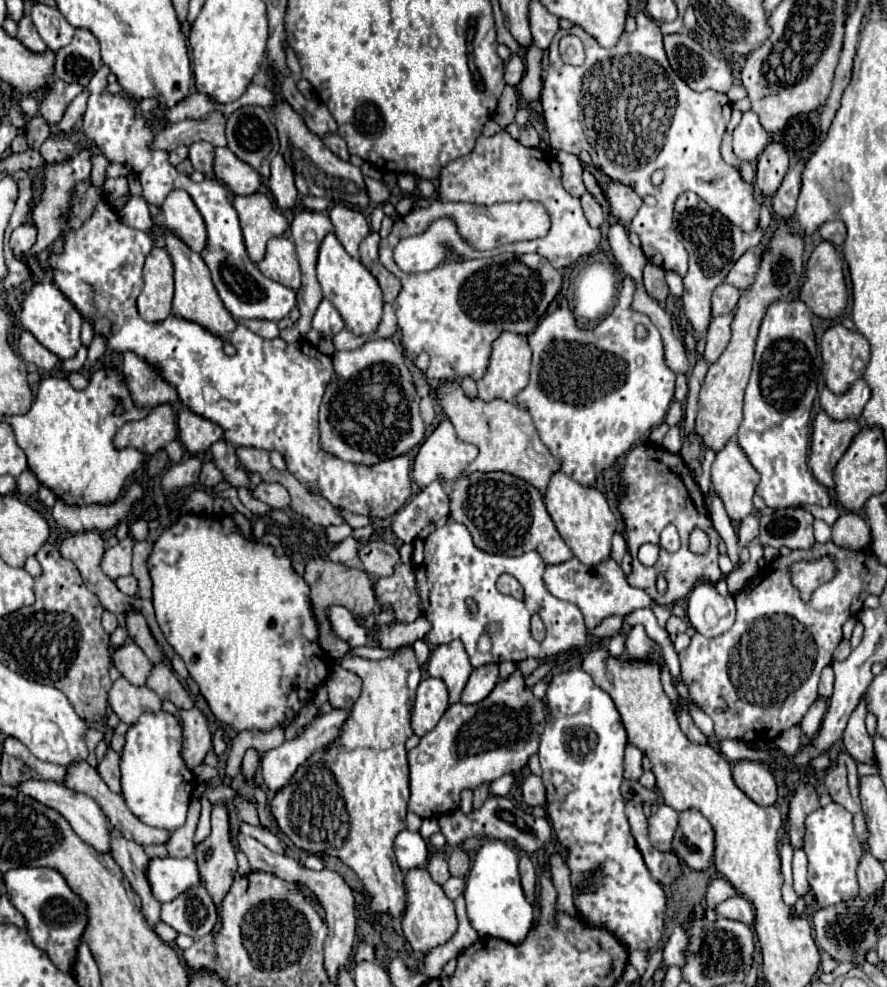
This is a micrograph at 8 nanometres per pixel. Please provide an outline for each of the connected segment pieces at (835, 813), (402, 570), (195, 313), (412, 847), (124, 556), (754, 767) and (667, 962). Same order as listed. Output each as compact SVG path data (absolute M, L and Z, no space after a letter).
M829 803L819 807L805 819L805 853L809 857L809 885L815 893L819 907L827 907L839 903L843 899L851 899L859 893L857 885L857 863L861 859L861 845L853 833L851 813L839 807L837 803Z
M399 563L391 577L381 577L375 581L375 593L381 607L391 607L397 615L397 621L409 623L415 621L419 611L419 595L415 591L415 573L413 567Z
M159 227L159 231L163 233L165 239L165 247L173 259L175 265L175 297L173 297L173 313L177 317L185 317L191 319L203 327L207 327L213 333L225 335L229 331L235 329L237 321L233 319L233 315L223 307L223 301L219 299L219 295L215 295L215 285L211 283L211 271L207 271L207 265L203 263L203 257L195 251L191 251L187 247L187 243L183 243L183 239L179 239L179 235L175 235L173 231L167 231L163 227Z
M409 829L401 831L395 839L395 857L397 857L397 865L403 871L423 867L429 857L425 839L417 831L409 831Z
M125 537L117 545L113 545L105 551L101 567L111 579L131 573L131 549L133 549L133 539Z
M737 761L733 779L757 805L773 805L777 801L777 783L769 767L757 761Z
M677 925L673 929L673 933L671 933L665 949L663 949L663 965L665 967L671 967L671 965L679 965L681 967L685 963L685 955L683 955L685 947L687 947L687 937L683 935L681 925Z

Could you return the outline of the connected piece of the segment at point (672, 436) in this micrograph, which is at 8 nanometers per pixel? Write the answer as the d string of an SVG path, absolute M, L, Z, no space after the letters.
M673 425L673 427L667 431L661 447L667 449L669 453L679 453L679 449L681 449L681 427L679 427L679 425Z

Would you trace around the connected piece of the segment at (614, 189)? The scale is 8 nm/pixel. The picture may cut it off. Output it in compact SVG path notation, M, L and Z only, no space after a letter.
M611 181L603 187L605 191L605 197L609 201L609 209L611 209L611 215L615 219L619 219L625 227L631 223L631 219L635 217L637 209L641 207L643 199L639 195L635 195L635 191L623 183L617 183L617 181Z

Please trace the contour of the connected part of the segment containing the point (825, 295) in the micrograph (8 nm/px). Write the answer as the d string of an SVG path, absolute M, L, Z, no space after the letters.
M821 241L815 251L811 253L809 261L807 261L807 281L801 287L799 299L817 315L823 319L837 319L843 309L847 307L847 287L845 287L845 279L843 279L843 263L841 263L841 255L837 253L837 249L827 243Z

